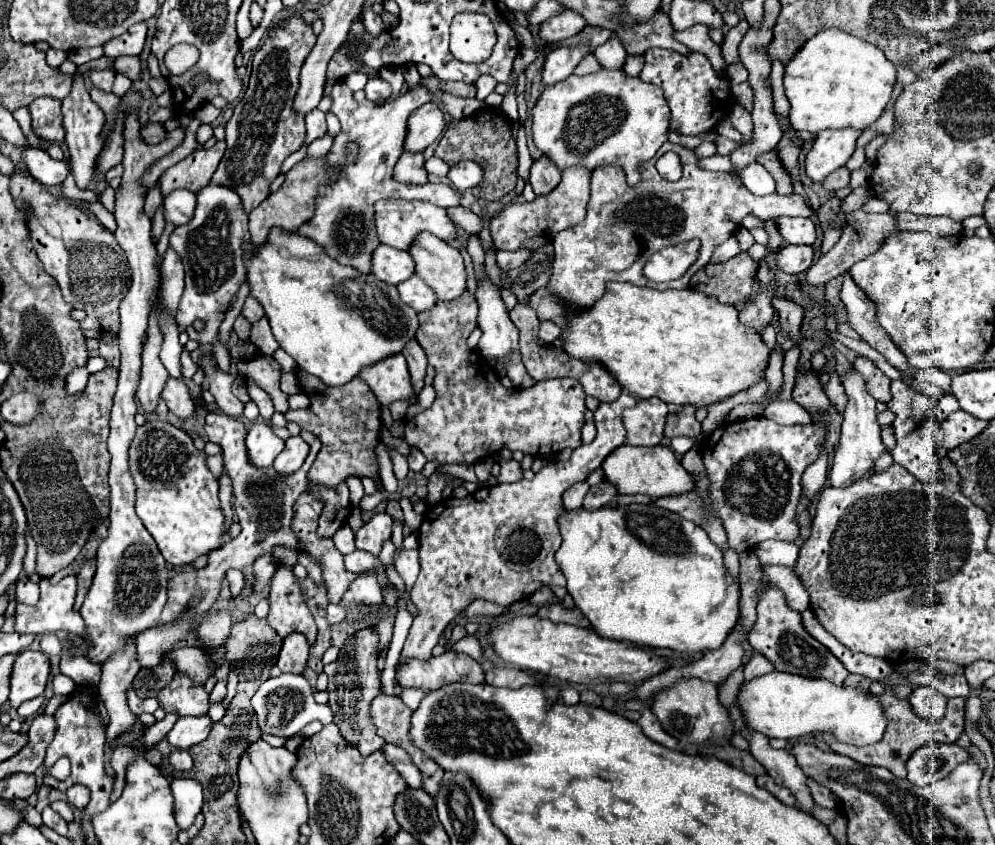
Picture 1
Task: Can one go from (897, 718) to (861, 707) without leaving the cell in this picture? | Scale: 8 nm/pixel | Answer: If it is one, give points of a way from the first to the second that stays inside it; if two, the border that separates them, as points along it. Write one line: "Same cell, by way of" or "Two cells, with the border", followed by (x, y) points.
Two cells, with the border (816, 734), (819, 732), (830, 732), (840, 741), (850, 745), (864, 746), (877, 743), (882, 739), (886, 730), (887, 719), (882, 706), (873, 695)

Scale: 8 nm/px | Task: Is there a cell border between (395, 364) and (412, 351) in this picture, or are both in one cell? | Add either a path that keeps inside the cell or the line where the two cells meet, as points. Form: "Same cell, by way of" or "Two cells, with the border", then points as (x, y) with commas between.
Two cells, with the border (401, 354), (404, 355), (404, 357), (406, 358), (410, 377)

